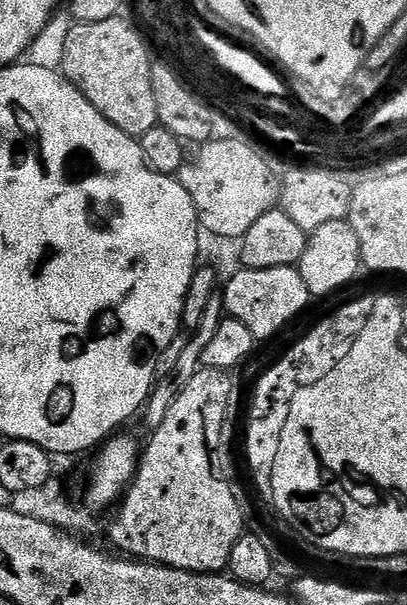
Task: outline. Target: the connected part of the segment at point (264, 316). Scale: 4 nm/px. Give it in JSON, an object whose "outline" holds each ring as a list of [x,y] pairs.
{"outline":[[[243,267],[226,284],[226,308],[229,319],[239,320],[252,332],[255,341],[274,336],[285,324],[290,324],[306,307],[312,297],[297,267],[256,270]]]}

